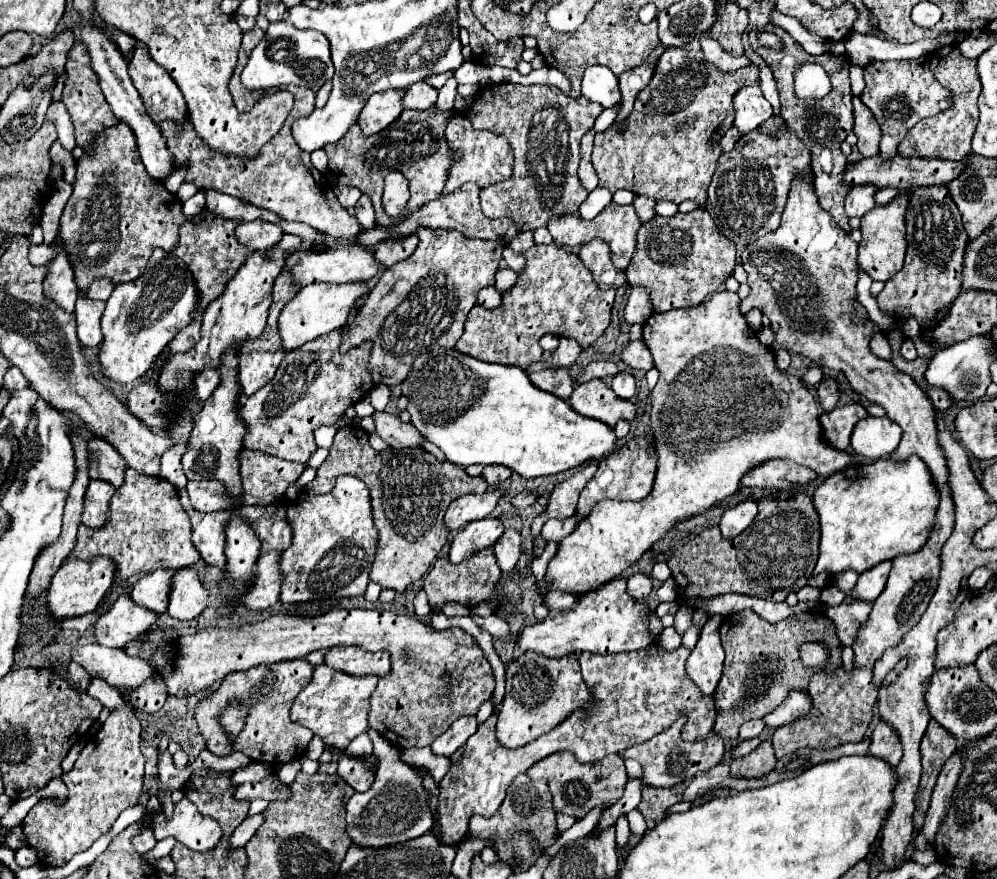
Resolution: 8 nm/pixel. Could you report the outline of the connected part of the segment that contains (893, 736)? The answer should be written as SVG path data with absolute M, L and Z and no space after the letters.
M879 721L879 725L875 727L875 731L873 731L873 735L871 735L869 755L885 759L885 761L889 761L889 765L893 765L893 767L901 761L903 749L901 749L899 735L897 735L897 731L895 731L893 727L889 727L885 721Z

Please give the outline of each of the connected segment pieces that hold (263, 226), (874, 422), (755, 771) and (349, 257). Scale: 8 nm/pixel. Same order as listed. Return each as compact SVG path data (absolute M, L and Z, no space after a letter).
M249 221L249 223L241 223L235 229L239 243L243 243L249 251L265 251L269 247L275 247L281 237L285 235L285 231L281 229L281 225L277 223L269 223L269 221Z
M885 417L861 419L851 435L851 447L857 455L867 459L881 459L891 455L901 441L901 427Z
M767 739L767 741L761 741L761 745L753 753L735 759L731 763L731 773L735 777L751 779L751 777L763 777L773 767L775 767L775 753L773 753L771 741Z
M341 247L341 249L327 249L323 253L311 253L311 251L297 251L287 257L287 269L291 269L297 285L311 285L311 283L353 283L353 281L369 281L379 273L379 263L375 257L359 247Z

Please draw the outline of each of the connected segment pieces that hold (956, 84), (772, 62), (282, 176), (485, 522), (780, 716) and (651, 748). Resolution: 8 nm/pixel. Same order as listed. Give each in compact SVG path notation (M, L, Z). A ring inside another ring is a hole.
M945 45L933 53L931 59L933 73L937 81L943 87L949 87L953 91L953 107L947 111L941 111L935 117L921 119L901 141L897 147L897 153L901 157L927 157L927 159L963 159L971 153L971 137L977 127L977 97L981 93L981 81L977 75L977 61L969 61L967 57L961 57L961 51L957 45Z
M771 23L766 25L763 31L774 32L781 37L784 49L774 51L770 48L761 46L757 40L759 31L752 31L748 35L749 43L753 50L759 54L767 65L773 69L773 77L777 81L779 87L779 95L781 95L781 117L785 121L785 125L789 127L789 131L793 131L801 141L807 143L809 151L811 151L811 169L815 175L815 193L819 197L819 203L823 209L829 209L829 213L833 215L835 223L845 231L851 233L849 227L849 217L843 209L845 203L845 193L849 193L849 183L841 181L841 173L845 171L847 165L847 157L841 153L841 143L845 141L845 137L853 131L853 105L851 105L851 87L849 87L849 59L845 55L833 55L833 53L825 53L819 57L813 57L809 53L805 53L805 49L793 41L793 37L783 31L781 27L773 26ZM803 63L819 63L825 67L825 71L829 73L829 79L833 83L833 91L825 97L825 99L797 99L795 91L793 91L793 73L803 65Z
M289 87L287 91L291 91L295 95L293 111L289 113L281 131L261 149L261 153L257 157L251 157L251 159L243 159L237 155L225 155L225 153L217 153L215 149L209 149L209 145L205 145L205 141L201 141L201 137L197 137L197 133L193 133L193 125L191 125L189 117L187 117L185 125L175 125L175 121L163 121L159 125L159 129L167 141L167 149L173 155L173 167L175 167L175 171L181 167L187 167L185 181L197 185L199 189L211 187L219 193L247 199L251 205L269 209L285 221L307 223L309 227L313 227L325 235L331 235L335 239L353 239L361 231L359 221L355 217L351 217L347 213L347 209L343 209L339 205L339 201L337 201L331 185L323 177L323 173L319 173L311 165L309 153L301 151L291 135L293 121L297 117L307 117L309 113L313 113L315 93L307 87Z
M487 517L479 521L471 521L465 525L465 529L459 529L459 533L451 541L449 549L449 561L453 565L469 559L477 551L483 551L503 535L503 523L499 519Z
M793 689L789 691L787 699L783 701L783 705L779 705L775 711L771 711L767 717L763 717L767 727L781 727L787 725L791 721L803 719L811 709L811 697L807 691L803 689Z
M677 717L677 721L665 729L663 733L657 733L653 739L633 745L621 753L623 759L637 759L643 765L643 783L651 787L673 787L689 777L693 777L697 771L707 771L715 767L723 753L725 753L725 743L719 735L709 735L707 739L701 741L683 741L681 739L681 729L685 725L685 717Z

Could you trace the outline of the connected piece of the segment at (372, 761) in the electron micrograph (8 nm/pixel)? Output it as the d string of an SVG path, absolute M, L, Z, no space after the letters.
M343 755L337 761L337 775L341 779L345 779L345 783L351 785L357 793L359 791L365 793L365 791L369 791L369 785L373 783L375 767L377 767L377 759L373 755L361 757L359 761L357 761L357 757Z

